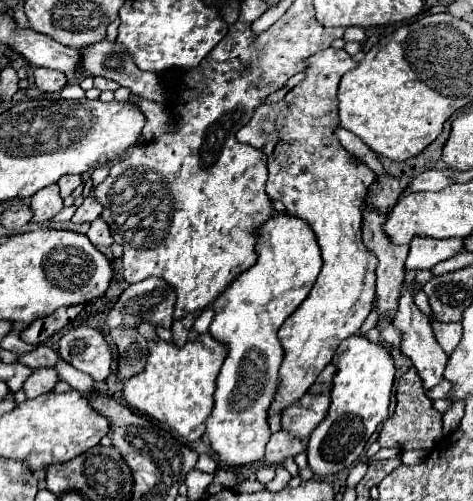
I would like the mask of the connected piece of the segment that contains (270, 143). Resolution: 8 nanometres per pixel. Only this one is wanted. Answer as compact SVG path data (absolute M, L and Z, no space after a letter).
M324 49L318 51L318 55L312 55L308 59L306 67L306 79L296 85L284 99L272 103L272 105L262 105L250 119L246 127L242 127L236 135L238 141L248 143L252 147L258 147L266 151L268 155L268 181L266 181L266 193L270 199L282 201L286 205L286 211L292 217L304 219L312 231L316 233L316 241L322 251L322 271L310 291L310 295L304 299L304 303L284 321L284 327L278 331L280 341L284 341L284 361L280 367L280 389L276 395L276 401L270 407L270 415L276 411L282 411L290 403L298 401L310 385L314 383L316 375L332 361L340 341L352 337L360 325L366 321L370 309L372 309L372 299L374 299L374 267L376 259L374 255L364 247L362 243L362 203L368 193L368 187L374 183L376 173L366 165L358 163L338 141L334 135L336 127L340 125L338 119L338 83L342 75L350 69L354 69L358 63L344 51L344 49Z

